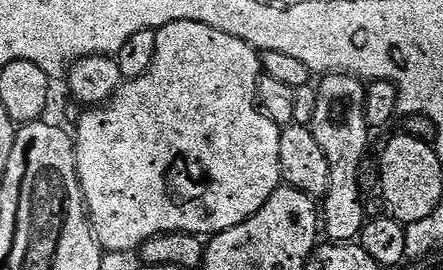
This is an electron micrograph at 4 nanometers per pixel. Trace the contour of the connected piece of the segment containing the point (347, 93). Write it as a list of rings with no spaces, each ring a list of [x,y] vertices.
[[[334,72],[322,78],[316,88],[316,107],[309,126],[313,139],[325,151],[329,163],[329,187],[321,201],[321,229],[331,243],[351,243],[363,232],[363,201],[357,175],[364,157],[368,156],[367,120],[365,119],[365,91],[367,85],[350,72]]]

